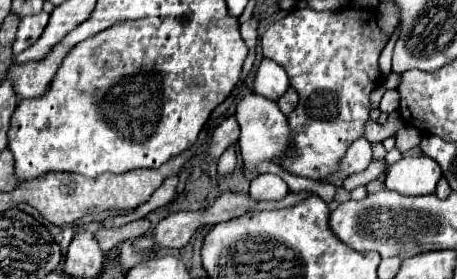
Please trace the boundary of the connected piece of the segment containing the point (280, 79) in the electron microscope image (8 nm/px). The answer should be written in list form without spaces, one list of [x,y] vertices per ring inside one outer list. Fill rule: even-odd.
[[[264,59],[258,67],[256,79],[254,79],[254,93],[270,99],[270,101],[278,101],[290,87],[290,79],[286,75],[286,71],[276,65],[270,59]]]

